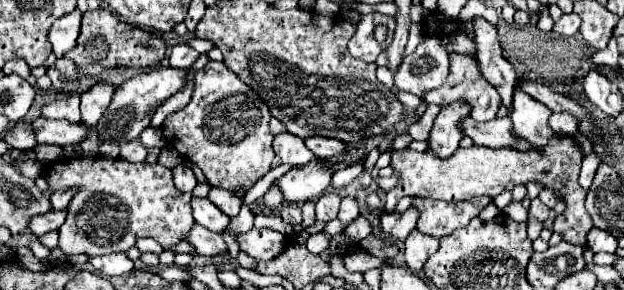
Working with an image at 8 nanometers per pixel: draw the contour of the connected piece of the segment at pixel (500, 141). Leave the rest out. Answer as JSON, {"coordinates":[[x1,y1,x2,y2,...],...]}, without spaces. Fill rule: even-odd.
{"coordinates":[[468,117,468,121,464,121,464,133,468,137,472,137,474,145,480,145,480,147,490,147,490,149,510,147,510,149,518,149,518,151,536,149,536,147,528,145,528,141,524,141,522,137,514,135,512,121,508,117,492,119,484,125,480,125,478,121]]}

